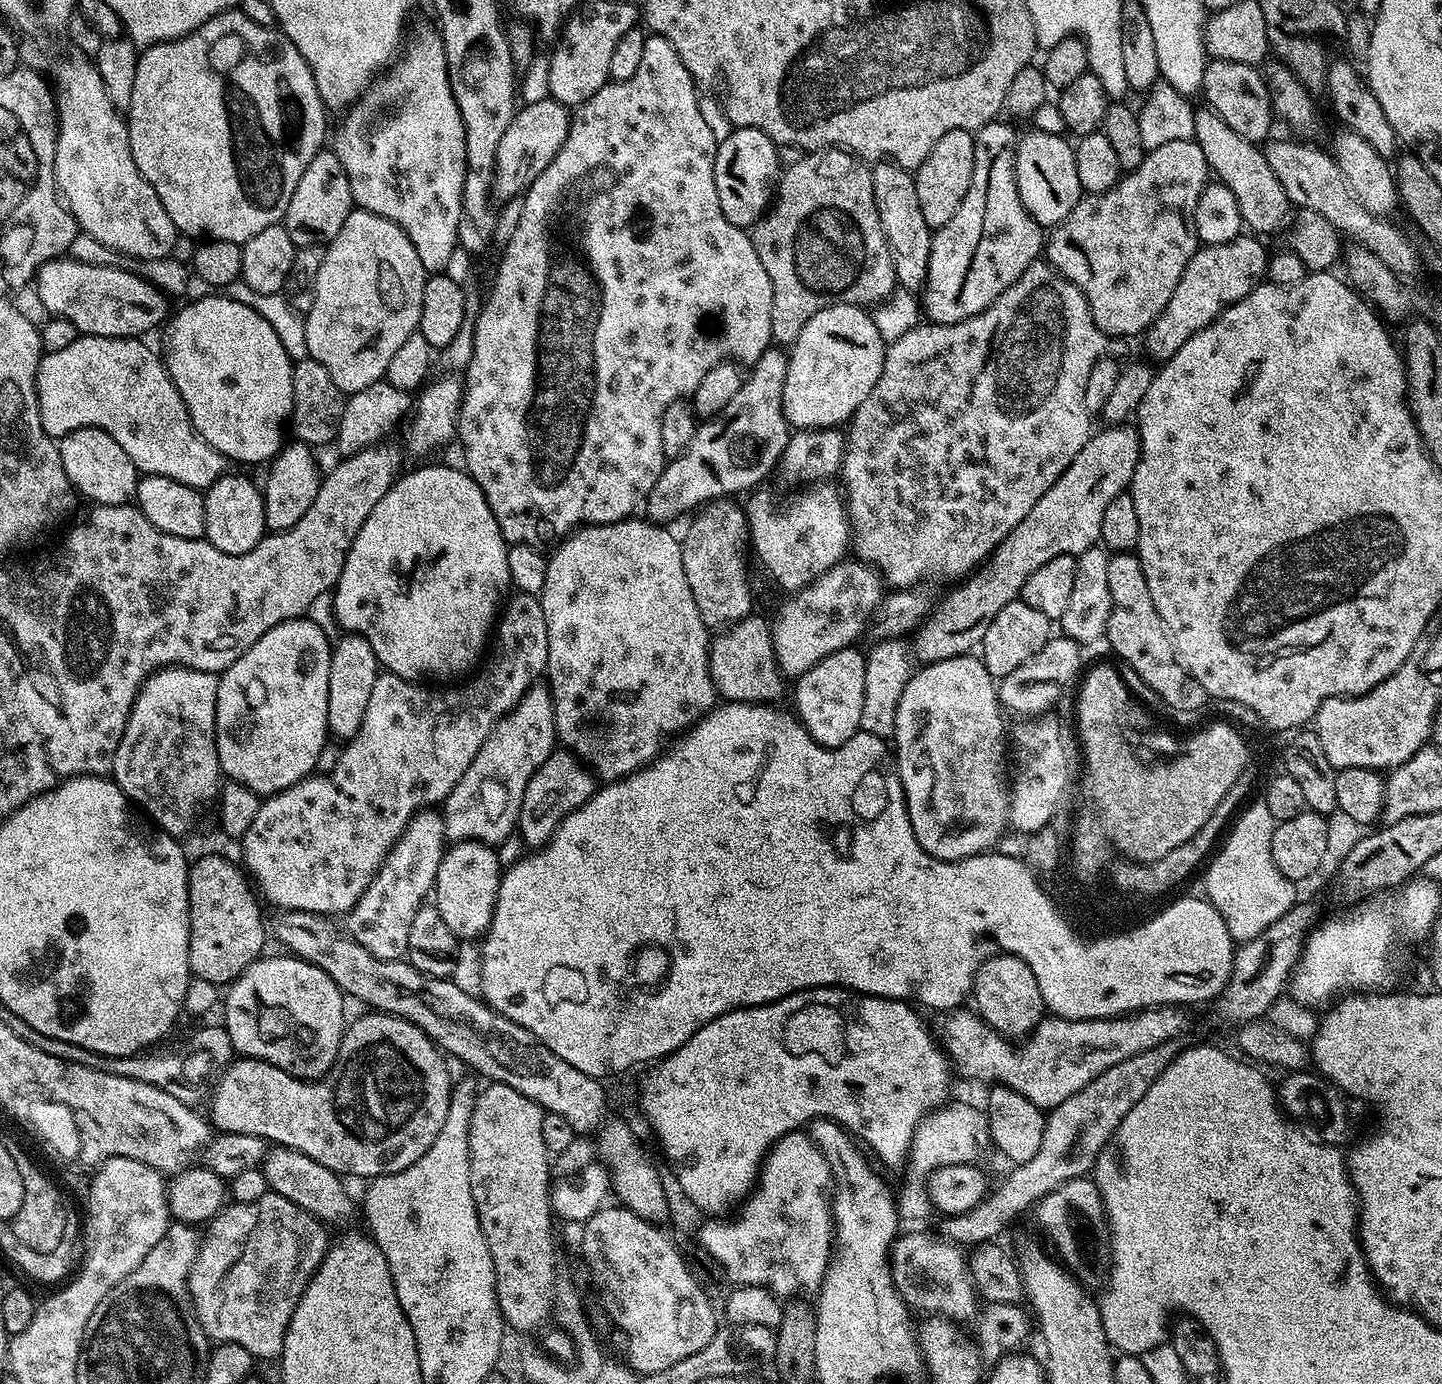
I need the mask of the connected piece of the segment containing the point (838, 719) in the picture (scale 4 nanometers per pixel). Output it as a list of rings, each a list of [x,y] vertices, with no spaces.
[[[853,646],[835,651],[795,681],[795,713],[812,740],[823,748],[844,745],[860,729],[865,697],[866,658],[857,650]]]

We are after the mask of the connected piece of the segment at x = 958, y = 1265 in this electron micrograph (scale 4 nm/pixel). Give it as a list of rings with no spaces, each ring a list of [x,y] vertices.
[[[906,1232],[897,1235],[890,1253],[892,1281],[905,1304],[913,1313],[944,1316],[957,1322],[975,1321],[978,1293],[972,1281],[972,1272],[968,1269],[965,1249],[939,1234],[931,1236],[928,1232]]]

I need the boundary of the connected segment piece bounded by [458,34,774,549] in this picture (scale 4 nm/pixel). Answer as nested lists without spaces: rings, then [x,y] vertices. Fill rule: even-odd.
[[[649,35],[642,46],[638,71],[626,80],[612,80],[604,84],[598,94],[571,113],[566,142],[558,150],[554,162],[550,162],[550,166],[534,178],[523,195],[524,205],[514,238],[499,255],[500,265],[496,268],[492,289],[488,294],[486,292],[477,314],[473,356],[462,372],[464,397],[458,421],[458,444],[464,447],[463,467],[481,487],[497,519],[498,528],[509,545],[529,544],[543,549],[544,544],[555,545],[585,524],[613,524],[629,519],[635,513],[632,511],[647,501],[650,490],[654,490],[658,478],[664,473],[666,457],[662,450],[662,414],[666,414],[666,406],[670,402],[685,399],[684,384],[695,386],[719,364],[735,362],[741,366],[754,366],[758,358],[773,347],[774,286],[770,286],[770,274],[766,274],[758,258],[758,250],[754,250],[751,235],[745,229],[734,226],[734,222],[722,214],[722,202],[718,202],[718,186],[714,182],[718,141],[702,119],[701,97],[696,96],[696,87],[697,81],[690,70],[682,66],[678,50],[670,46],[665,36]],[[538,328],[548,334],[548,430],[544,430],[542,436],[540,432],[532,432],[530,436],[524,416],[526,394],[522,392],[528,376],[532,380],[534,340]]]

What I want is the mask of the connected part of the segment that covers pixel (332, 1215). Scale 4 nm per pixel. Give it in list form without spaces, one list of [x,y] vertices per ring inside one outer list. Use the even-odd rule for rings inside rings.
[[[279,1146],[269,1147],[264,1154],[262,1171],[271,1191],[290,1198],[294,1206],[302,1206],[302,1210],[315,1216],[325,1226],[348,1224],[355,1212],[357,1215],[357,1201],[355,1204],[351,1194],[344,1189],[345,1181],[326,1166],[314,1162],[314,1158],[306,1158],[306,1154],[298,1150]]]

